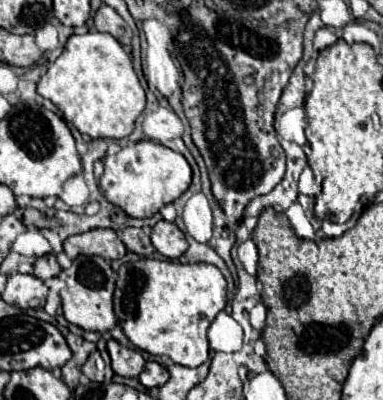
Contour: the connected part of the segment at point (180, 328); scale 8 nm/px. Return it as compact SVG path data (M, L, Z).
M140 258L138 262L126 262L118 270L114 312L128 340L154 356L170 356L172 362L188 368L196 368L208 360L208 328L216 314L226 306L226 280L212 264L180 264L172 260Z

